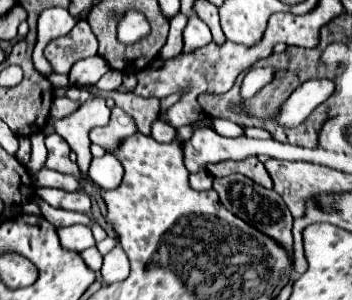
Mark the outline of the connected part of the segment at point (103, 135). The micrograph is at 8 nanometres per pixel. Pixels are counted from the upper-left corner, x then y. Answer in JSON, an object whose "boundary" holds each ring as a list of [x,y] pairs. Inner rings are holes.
{"boundary":[[[113,107],[109,125],[93,129],[91,131],[91,141],[101,145],[105,149],[105,153],[109,153],[109,151],[117,149],[123,143],[123,139],[127,139],[135,131],[137,131],[135,121],[125,111],[121,111],[119,107]]]}

